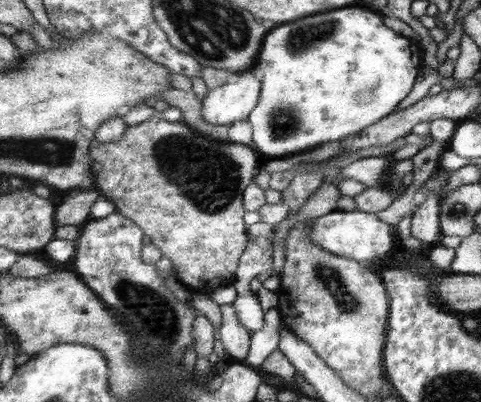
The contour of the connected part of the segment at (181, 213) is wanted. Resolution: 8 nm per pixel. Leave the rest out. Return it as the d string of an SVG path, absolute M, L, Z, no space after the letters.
M151 115L141 124L126 126L121 133L119 140L110 140L101 144L96 144L91 151L91 159L97 165L96 178L91 185L96 188L101 196L114 205L115 212L132 220L138 228L150 239L150 244L158 248L161 257L170 260L173 268L173 275L191 291L209 295L214 288L226 285L233 285L236 281L238 262L245 251L246 231L242 223L242 213L244 213L244 191L245 187L253 181L255 173L258 172L262 163L262 158L247 145L223 142L210 139L210 137L194 131L182 121L168 122L158 115Z

